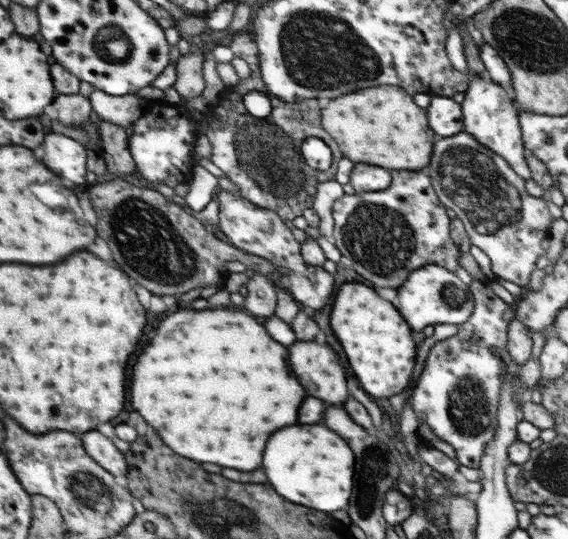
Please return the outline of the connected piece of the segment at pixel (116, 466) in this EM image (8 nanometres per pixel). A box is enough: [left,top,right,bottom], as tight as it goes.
[74,429,128,477]

